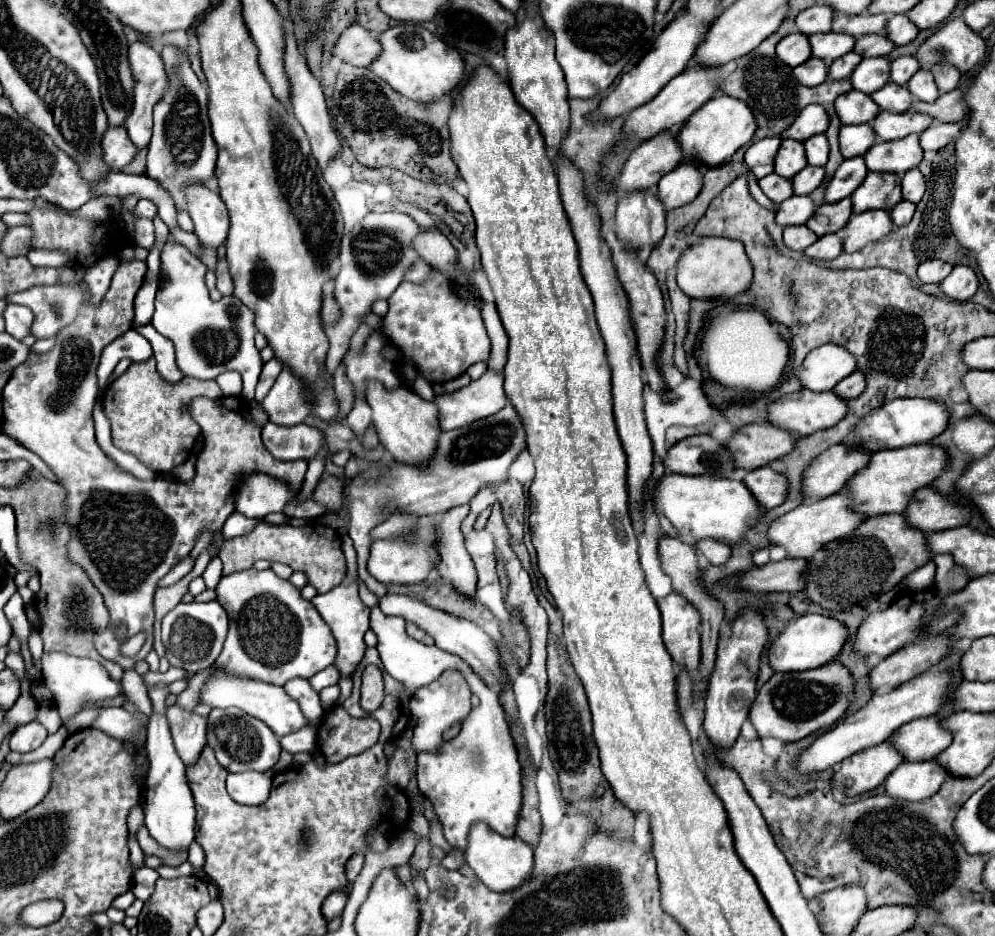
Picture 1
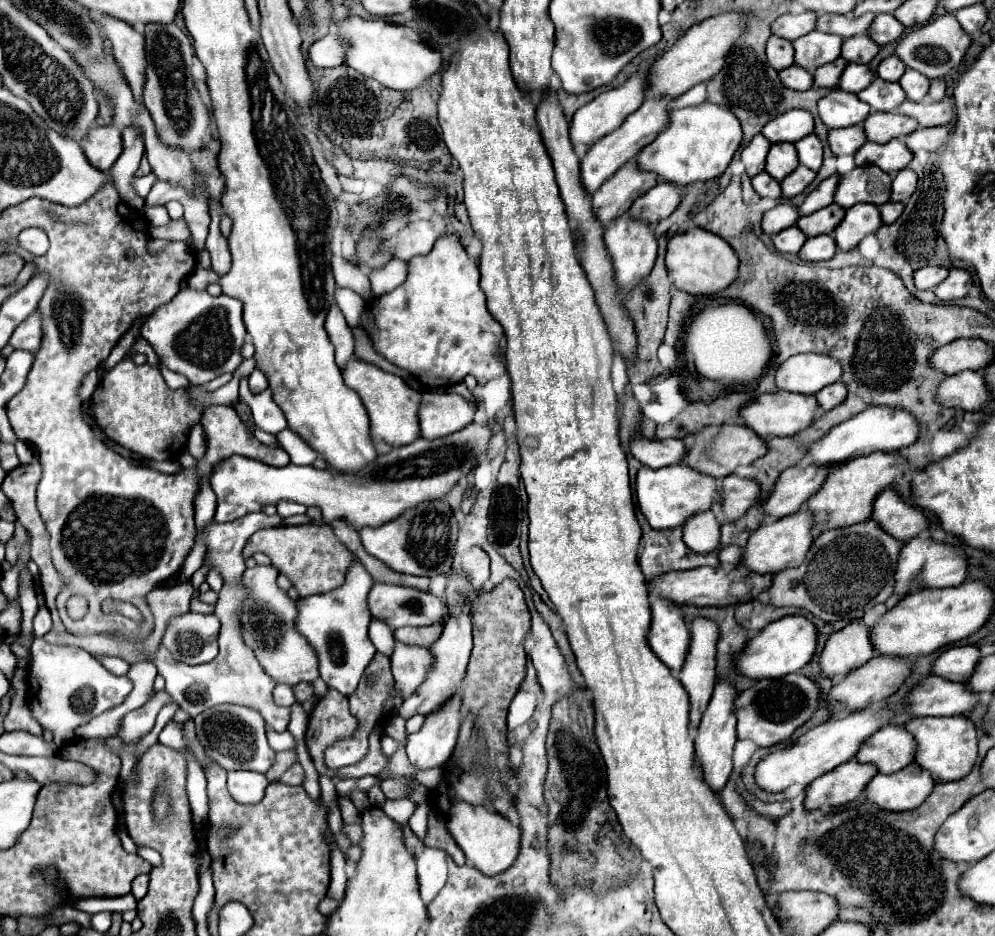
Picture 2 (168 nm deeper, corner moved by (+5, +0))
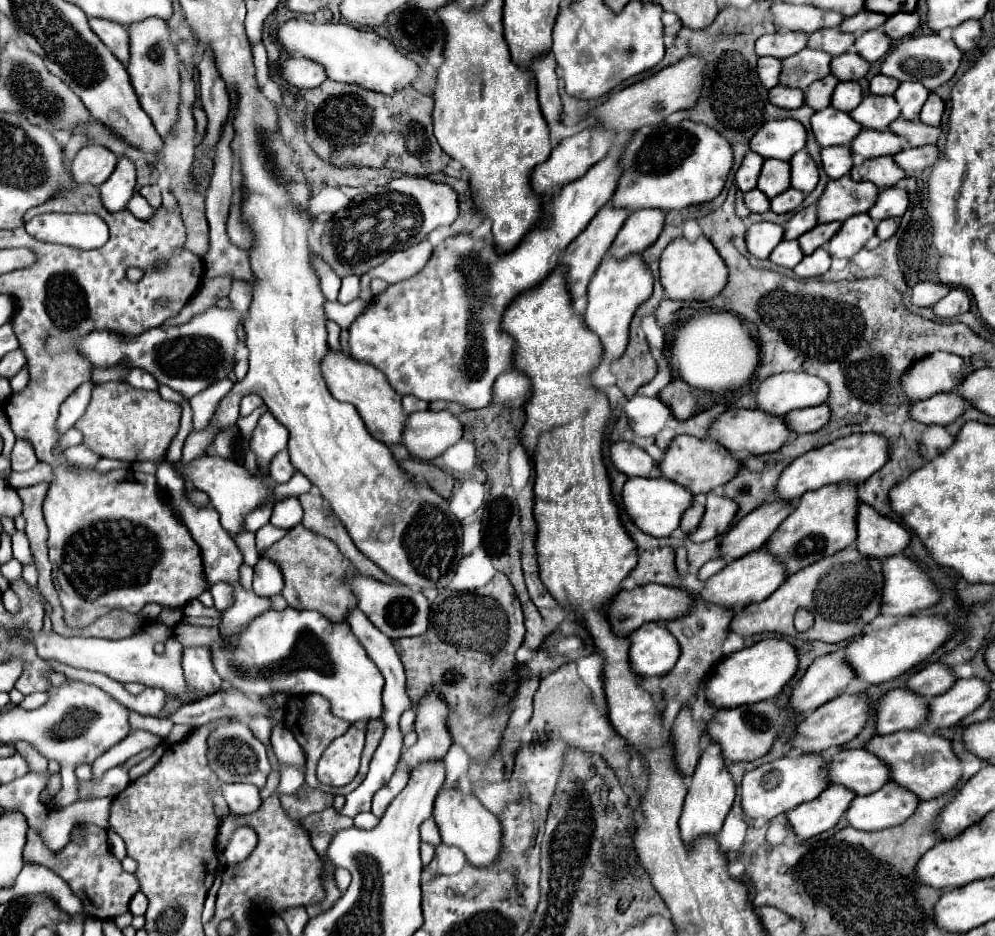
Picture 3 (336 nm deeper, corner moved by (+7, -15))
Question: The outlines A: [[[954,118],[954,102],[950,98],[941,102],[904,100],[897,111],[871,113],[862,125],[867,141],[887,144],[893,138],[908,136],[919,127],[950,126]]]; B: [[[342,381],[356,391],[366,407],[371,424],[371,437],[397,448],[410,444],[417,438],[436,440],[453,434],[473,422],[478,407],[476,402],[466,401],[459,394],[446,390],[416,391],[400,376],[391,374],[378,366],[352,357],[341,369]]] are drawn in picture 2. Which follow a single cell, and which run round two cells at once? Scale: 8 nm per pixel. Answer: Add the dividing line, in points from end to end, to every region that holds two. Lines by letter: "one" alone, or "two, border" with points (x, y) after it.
A: two, border (896, 112), (913, 118), (919, 126)
B: two, border (422, 391), (417, 409), (420, 436)

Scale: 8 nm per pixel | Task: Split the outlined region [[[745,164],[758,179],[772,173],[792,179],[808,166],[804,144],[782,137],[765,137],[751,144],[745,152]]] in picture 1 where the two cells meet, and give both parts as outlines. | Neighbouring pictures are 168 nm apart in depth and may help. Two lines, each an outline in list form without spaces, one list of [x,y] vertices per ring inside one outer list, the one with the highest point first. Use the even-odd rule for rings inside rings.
[[[765,137],[749,146],[745,152],[745,164],[756,178],[774,173],[775,157],[781,143],[782,137]]]
[[[782,139],[781,147],[775,157],[774,173],[792,179],[806,166],[808,162],[804,144],[798,140]]]

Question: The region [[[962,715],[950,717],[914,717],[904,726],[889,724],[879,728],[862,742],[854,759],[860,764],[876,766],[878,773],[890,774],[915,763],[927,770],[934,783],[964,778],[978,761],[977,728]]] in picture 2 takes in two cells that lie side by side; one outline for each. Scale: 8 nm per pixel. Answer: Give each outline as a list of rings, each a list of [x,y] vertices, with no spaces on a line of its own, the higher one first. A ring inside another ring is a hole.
[[[962,715],[950,717],[914,717],[904,726],[915,741],[915,764],[927,770],[934,783],[953,782],[964,778],[978,761],[977,728]]]
[[[889,724],[862,742],[856,762],[876,766],[878,773],[890,774],[915,763],[915,741],[903,726]]]

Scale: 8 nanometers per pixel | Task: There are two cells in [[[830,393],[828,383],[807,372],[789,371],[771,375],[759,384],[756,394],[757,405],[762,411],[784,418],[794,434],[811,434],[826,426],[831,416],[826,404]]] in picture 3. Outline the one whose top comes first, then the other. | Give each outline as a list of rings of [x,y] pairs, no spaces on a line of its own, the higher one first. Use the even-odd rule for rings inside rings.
[[[789,371],[771,375],[759,384],[757,405],[762,411],[784,417],[790,411],[823,405],[830,389],[828,383],[807,372]]]
[[[826,403],[804,409],[796,409],[784,416],[794,434],[811,434],[826,426],[831,416],[830,406]]]

